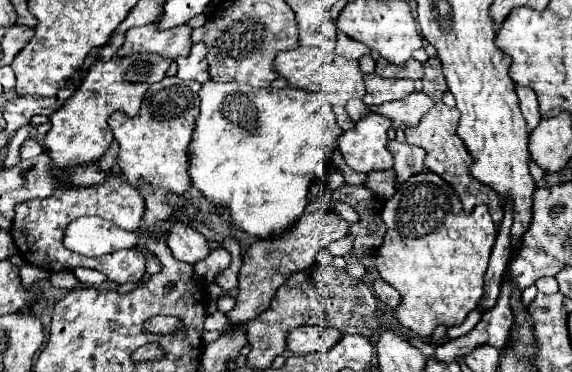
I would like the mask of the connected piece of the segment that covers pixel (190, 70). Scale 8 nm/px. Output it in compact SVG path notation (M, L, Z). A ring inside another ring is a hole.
M204 43L192 45L188 57L180 57L180 61L176 61L176 63L178 63L176 77L180 77L180 79L198 81L198 83L206 83L210 79L208 63L206 63L206 45Z

